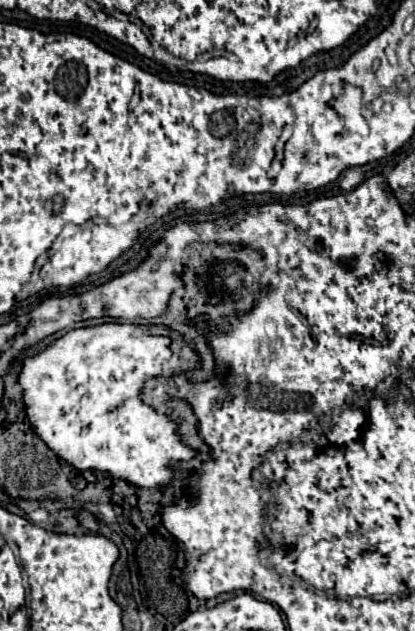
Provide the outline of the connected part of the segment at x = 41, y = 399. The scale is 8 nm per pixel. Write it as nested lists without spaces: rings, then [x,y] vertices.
[[[106,323],[68,331],[38,355],[26,359],[22,373],[18,375],[32,429],[52,451],[58,453],[58,457],[72,463],[76,469],[108,471],[112,477],[124,479],[136,487],[158,487],[170,483],[170,465],[178,459],[192,459],[194,451],[180,443],[176,421],[160,415],[140,399],[146,377],[164,373],[164,367],[172,357],[168,345],[168,337],[136,335],[136,325]]]

